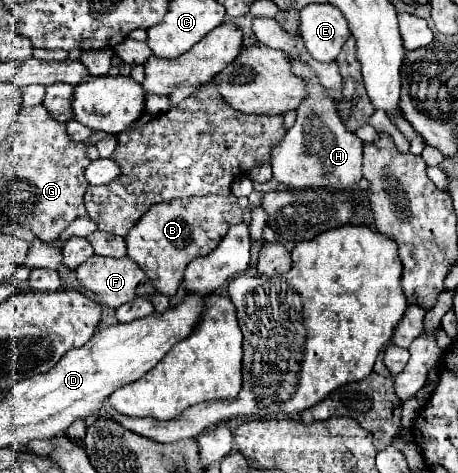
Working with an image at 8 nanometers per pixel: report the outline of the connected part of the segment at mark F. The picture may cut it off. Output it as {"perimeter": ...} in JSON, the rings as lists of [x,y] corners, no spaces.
{"perimeter":[[[92,255],[88,261],[84,261],[78,269],[76,269],[78,281],[82,287],[86,287],[88,291],[92,291],[98,299],[102,299],[108,307],[120,307],[128,301],[132,301],[134,297],[146,297],[152,300],[152,304],[156,313],[164,313],[170,307],[170,298],[164,296],[150,283],[150,279],[146,277],[146,273],[142,273],[142,269],[130,261],[130,257],[122,257],[122,259],[112,259],[112,257],[100,257],[100,255]]]}

